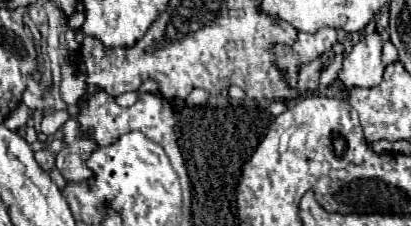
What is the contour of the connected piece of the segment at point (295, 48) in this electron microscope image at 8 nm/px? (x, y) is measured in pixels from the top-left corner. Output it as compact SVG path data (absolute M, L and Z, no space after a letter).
M331 26L319 28L315 34L297 32L295 44L273 44L271 52L275 54L275 66L283 74L283 80L287 86L295 88L299 78L299 68L303 64L309 64L317 58L321 58L325 52L329 52L337 44L337 30Z

